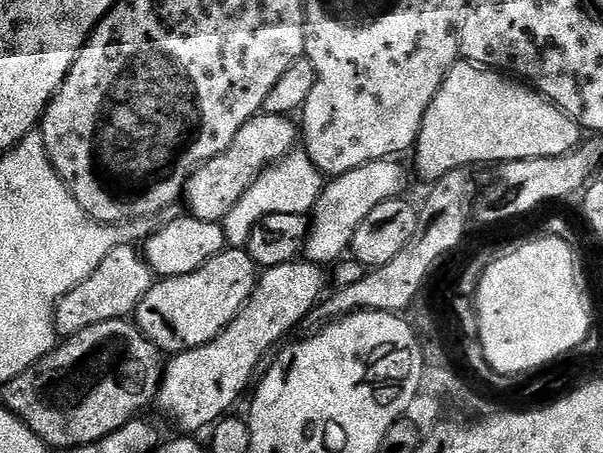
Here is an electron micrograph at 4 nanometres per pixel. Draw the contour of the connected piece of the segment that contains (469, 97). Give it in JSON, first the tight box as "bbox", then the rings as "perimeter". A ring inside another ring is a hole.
{"bbox":[414,62,582,182],"perimeter":[[[458,62],[446,74],[434,102],[430,102],[426,110],[426,118],[422,118],[420,133],[414,145],[416,172],[427,182],[435,182],[441,180],[447,172],[468,168],[472,164],[496,166],[507,161],[562,156],[577,148],[582,140],[580,135],[580,125],[575,124],[558,105],[551,104],[535,88],[525,86],[491,68]]]}

